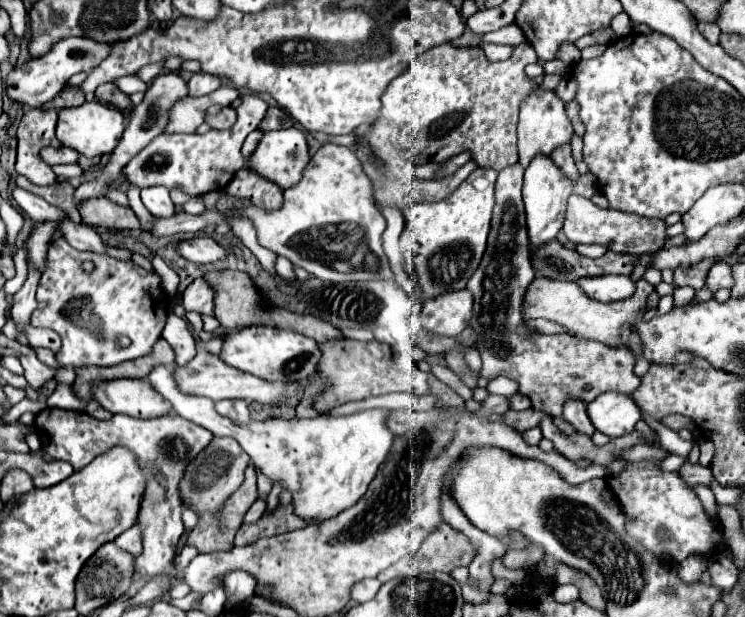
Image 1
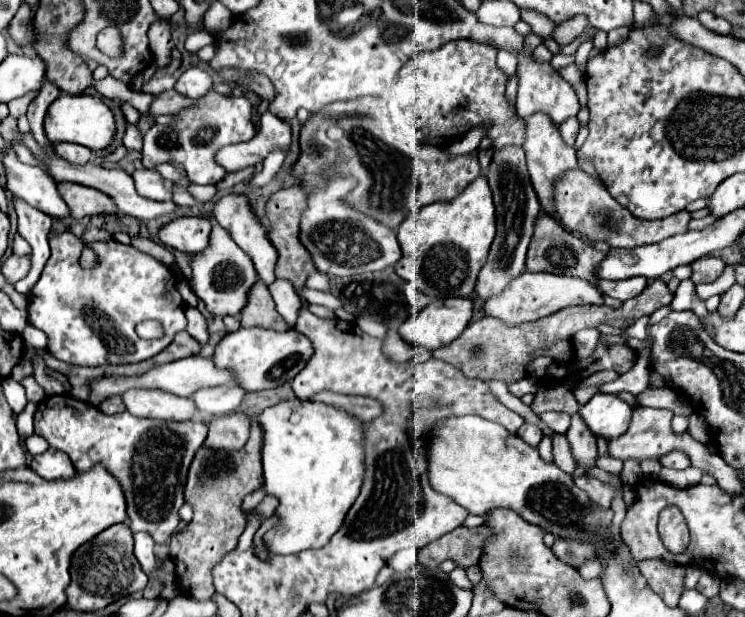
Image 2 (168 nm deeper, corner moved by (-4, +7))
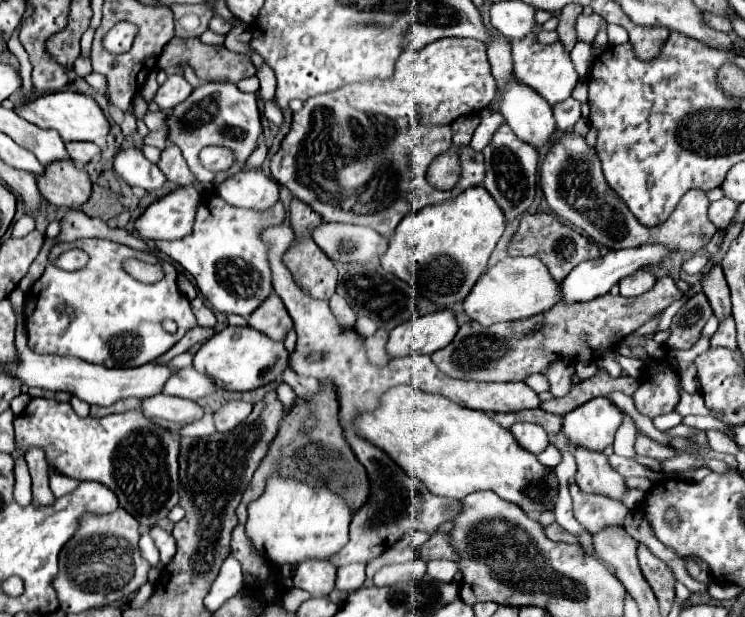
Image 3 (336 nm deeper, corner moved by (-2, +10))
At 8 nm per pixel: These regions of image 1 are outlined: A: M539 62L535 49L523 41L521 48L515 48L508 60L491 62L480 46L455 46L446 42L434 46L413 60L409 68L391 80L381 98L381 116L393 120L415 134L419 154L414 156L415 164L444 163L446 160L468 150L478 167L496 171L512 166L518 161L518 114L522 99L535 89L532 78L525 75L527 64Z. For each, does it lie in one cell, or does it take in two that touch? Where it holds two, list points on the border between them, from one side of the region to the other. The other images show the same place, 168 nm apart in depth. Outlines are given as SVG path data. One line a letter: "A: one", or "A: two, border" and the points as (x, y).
A: one

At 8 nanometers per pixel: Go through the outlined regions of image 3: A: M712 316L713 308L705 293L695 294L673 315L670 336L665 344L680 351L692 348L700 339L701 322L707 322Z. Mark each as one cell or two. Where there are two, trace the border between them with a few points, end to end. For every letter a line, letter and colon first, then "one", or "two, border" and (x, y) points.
A: one

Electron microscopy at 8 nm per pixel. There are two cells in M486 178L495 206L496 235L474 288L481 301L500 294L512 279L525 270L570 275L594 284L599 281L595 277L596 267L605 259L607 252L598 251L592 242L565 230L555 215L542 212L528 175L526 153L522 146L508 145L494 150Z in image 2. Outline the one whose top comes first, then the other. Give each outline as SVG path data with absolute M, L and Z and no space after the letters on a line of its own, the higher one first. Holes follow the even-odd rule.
M508 145L494 150L486 178L495 206L496 235L474 288L483 302L500 294L512 279L525 272L527 251L533 238L536 219L542 212L528 175L526 153L522 146Z
M541 212L536 219L533 238L527 251L526 270L570 275L596 284L599 281L595 277L596 267L605 259L607 252L598 251L593 245L582 236L565 230L555 215Z

